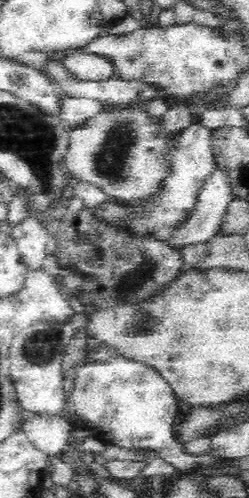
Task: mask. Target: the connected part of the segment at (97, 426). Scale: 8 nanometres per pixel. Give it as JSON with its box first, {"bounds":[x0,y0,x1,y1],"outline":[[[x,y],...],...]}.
{"bounds":[21,354,224,473],"outline":[[[114,354],[111,355],[106,361],[98,362],[84,362],[82,365],[76,367],[76,379],[74,381],[74,387],[72,387],[72,391],[70,391],[70,395],[65,397],[63,406],[61,410],[57,414],[33,414],[32,419],[25,421],[21,426],[22,431],[26,432],[30,441],[36,446],[36,448],[40,448],[40,450],[46,452],[49,456],[53,456],[59,454],[68,443],[71,443],[73,436],[72,431],[74,429],[78,429],[80,425],[78,425],[78,421],[82,421],[82,427],[86,429],[86,431],[90,431],[94,437],[97,437],[100,441],[104,442],[105,445],[118,445],[118,447],[125,447],[126,449],[136,449],[136,450],[149,450],[155,453],[158,453],[166,463],[172,463],[174,467],[177,469],[179,473],[187,472],[196,468],[213,468],[216,466],[218,469],[224,469],[219,465],[219,461],[215,461],[213,457],[210,457],[208,454],[200,455],[199,457],[195,457],[194,455],[189,455],[182,448],[183,444],[178,442],[175,437],[174,423],[176,423],[176,417],[178,417],[178,398],[176,397],[174,388],[171,387],[169,382],[163,377],[162,374],[158,373],[153,367],[149,365],[143,364],[142,362],[131,360],[130,358],[124,357],[123,355]]]}

